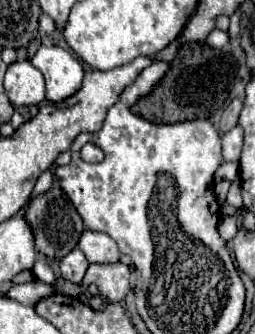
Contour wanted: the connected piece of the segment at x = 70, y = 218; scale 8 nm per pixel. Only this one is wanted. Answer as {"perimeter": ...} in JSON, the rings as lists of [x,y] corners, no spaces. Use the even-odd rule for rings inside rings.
{"perimeter":[[[54,185],[50,191],[42,193],[40,197],[32,199],[26,217],[28,217],[28,223],[32,225],[38,253],[42,253],[46,257],[54,257],[54,259],[60,259],[60,257],[68,255],[76,247],[76,243],[80,239],[80,233],[84,231],[82,217],[78,215],[78,211],[74,209],[70,199],[66,197],[66,193],[58,185]]]}

